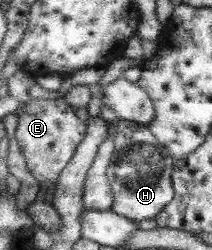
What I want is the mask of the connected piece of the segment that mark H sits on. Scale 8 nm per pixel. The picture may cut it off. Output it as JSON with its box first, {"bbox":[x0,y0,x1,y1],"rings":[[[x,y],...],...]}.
{"bbox":[108,121,175,220],"rings":[[[121,121],[114,132],[115,157],[108,172],[115,193],[114,213],[134,220],[155,219],[175,199],[175,157],[158,142],[149,126]]]}

